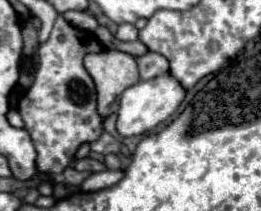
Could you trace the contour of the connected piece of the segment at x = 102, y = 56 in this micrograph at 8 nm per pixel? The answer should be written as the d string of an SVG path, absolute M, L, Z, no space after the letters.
M106 49L84 57L86 71L96 83L98 91L98 113L102 119L118 109L120 95L140 81L136 59L122 51Z

